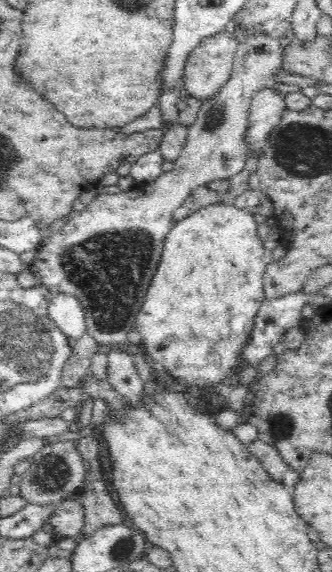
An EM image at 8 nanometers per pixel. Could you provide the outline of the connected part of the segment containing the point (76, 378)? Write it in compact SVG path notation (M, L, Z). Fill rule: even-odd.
M87 333L75 342L72 352L61 372L61 386L75 388L90 372L93 355L98 352L98 345Z

